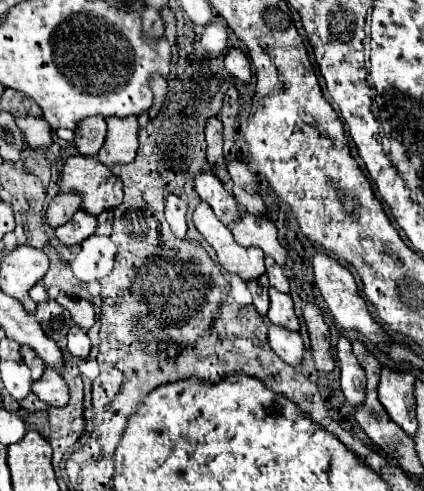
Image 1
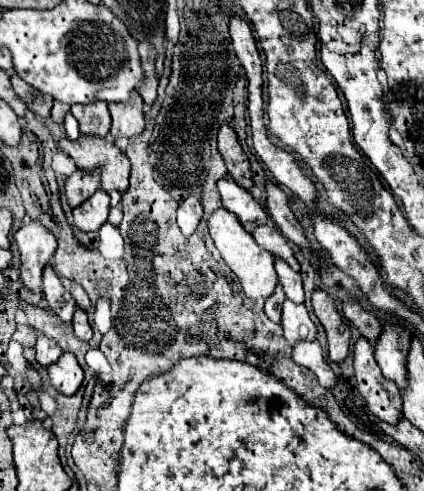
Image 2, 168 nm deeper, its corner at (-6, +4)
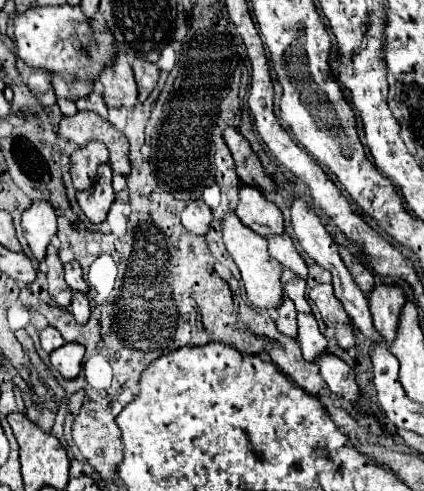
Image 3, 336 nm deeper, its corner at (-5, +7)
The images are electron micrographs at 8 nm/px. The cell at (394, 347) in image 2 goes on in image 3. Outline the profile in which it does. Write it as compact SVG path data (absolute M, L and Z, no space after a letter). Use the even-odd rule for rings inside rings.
M377 285L377 289L369 295L369 309L373 315L373 325L385 339L387 347L397 337L397 325L399 325L403 305L405 305L405 295L399 287Z

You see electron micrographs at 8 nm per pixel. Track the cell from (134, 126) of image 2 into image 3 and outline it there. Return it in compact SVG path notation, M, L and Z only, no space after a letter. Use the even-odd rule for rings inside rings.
M119 53L117 61L109 69L103 69L99 81L103 83L103 99L109 109L135 109L137 83L125 53Z

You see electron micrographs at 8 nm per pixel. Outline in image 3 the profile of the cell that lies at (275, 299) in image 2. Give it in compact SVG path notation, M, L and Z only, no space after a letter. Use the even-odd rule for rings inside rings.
M283 295L283 301L277 307L277 319L275 319L277 329L281 333L289 335L289 337L295 337L297 335L297 319L295 319L295 315L297 315L297 309L295 309L293 301L287 295Z

